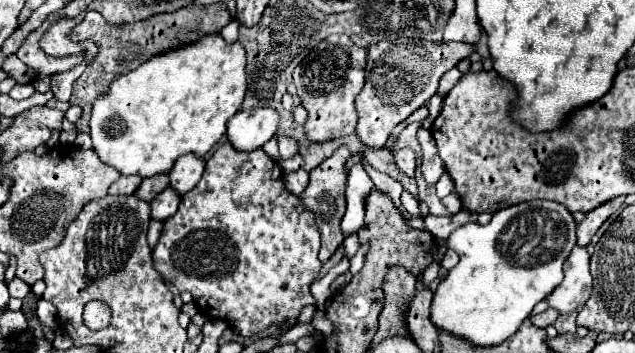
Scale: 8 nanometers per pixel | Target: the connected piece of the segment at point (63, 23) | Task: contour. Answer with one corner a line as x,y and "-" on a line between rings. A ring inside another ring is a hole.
60,17
58,21
54,21
50,25
50,29
42,35
40,47
52,57
62,57
62,55
70,55
70,53
82,51
84,47
78,47
78,43
68,41
68,27
72,27
72,19

